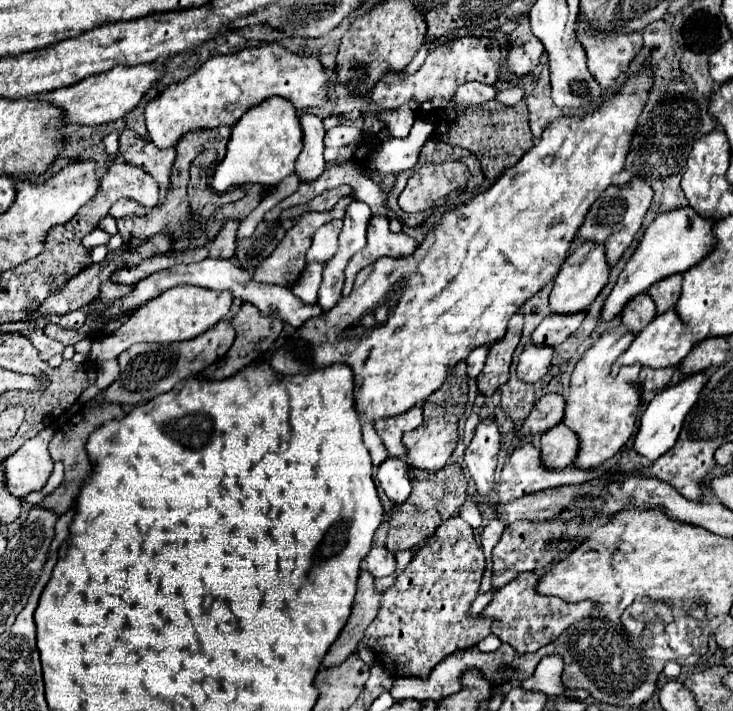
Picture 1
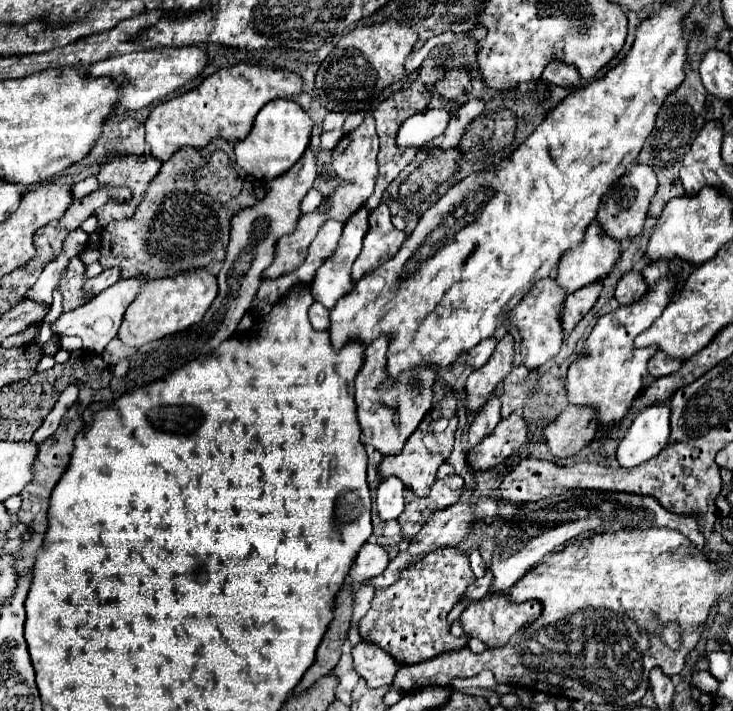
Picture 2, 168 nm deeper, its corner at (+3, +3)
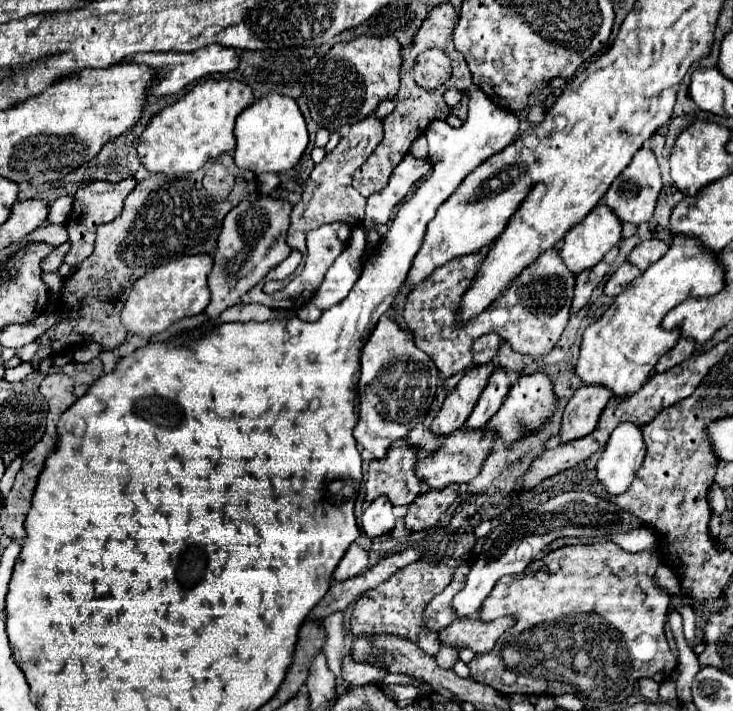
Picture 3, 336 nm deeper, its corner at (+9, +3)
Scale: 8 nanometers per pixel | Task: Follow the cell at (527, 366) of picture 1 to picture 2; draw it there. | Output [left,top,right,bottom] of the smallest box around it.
[509,277,567,369]

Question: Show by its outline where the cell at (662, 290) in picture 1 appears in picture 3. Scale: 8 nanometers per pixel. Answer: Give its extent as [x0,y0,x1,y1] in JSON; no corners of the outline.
[627,239,669,271]

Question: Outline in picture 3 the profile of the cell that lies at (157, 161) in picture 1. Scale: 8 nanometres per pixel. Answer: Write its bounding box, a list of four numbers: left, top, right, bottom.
[65,177,137,265]

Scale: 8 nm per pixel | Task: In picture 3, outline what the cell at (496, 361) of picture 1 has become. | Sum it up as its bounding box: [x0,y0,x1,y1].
[431,363,495,435]

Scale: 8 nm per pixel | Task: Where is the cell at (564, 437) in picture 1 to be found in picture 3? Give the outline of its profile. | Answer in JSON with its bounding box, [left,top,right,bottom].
[559,385,611,443]

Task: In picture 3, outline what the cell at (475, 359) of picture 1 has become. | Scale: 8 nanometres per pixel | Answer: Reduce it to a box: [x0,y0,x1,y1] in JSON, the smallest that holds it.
[473,335,501,365]

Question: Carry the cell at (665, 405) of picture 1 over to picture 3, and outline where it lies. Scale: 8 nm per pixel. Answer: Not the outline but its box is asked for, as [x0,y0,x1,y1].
[597,423,645,493]

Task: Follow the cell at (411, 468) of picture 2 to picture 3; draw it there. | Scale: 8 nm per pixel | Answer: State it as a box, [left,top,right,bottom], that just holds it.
[365,439,421,505]

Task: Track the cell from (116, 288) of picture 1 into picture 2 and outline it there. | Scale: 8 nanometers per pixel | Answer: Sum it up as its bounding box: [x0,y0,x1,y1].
[58,257,87,312]

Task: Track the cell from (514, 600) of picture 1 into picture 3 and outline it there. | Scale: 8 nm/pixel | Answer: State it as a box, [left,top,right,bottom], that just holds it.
[439,617,515,653]

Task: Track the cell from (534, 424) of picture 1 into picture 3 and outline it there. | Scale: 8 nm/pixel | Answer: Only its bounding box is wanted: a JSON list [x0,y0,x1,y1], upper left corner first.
[417,429,495,489]

